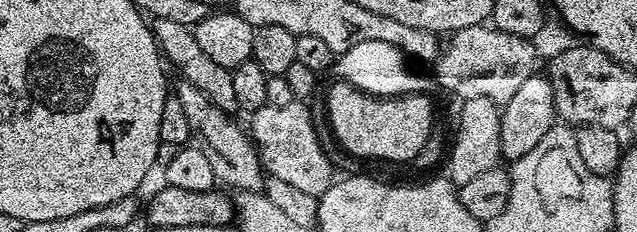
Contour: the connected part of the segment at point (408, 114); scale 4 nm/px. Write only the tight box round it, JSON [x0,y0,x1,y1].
[328,81,434,163]

